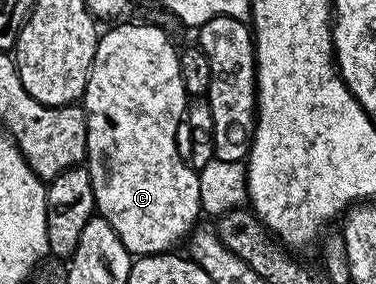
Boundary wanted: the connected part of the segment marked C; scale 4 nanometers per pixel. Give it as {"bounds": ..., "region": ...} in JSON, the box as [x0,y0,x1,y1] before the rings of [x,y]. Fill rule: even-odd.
{"bounds":[84,25,202,258],"region":[[[118,25],[99,36],[86,84],[84,165],[92,179],[94,208],[135,258],[169,253],[178,247],[174,245],[183,244],[202,213],[200,179],[187,158],[178,154],[178,129],[180,133],[188,104],[178,54],[169,35],[158,25]]]}

